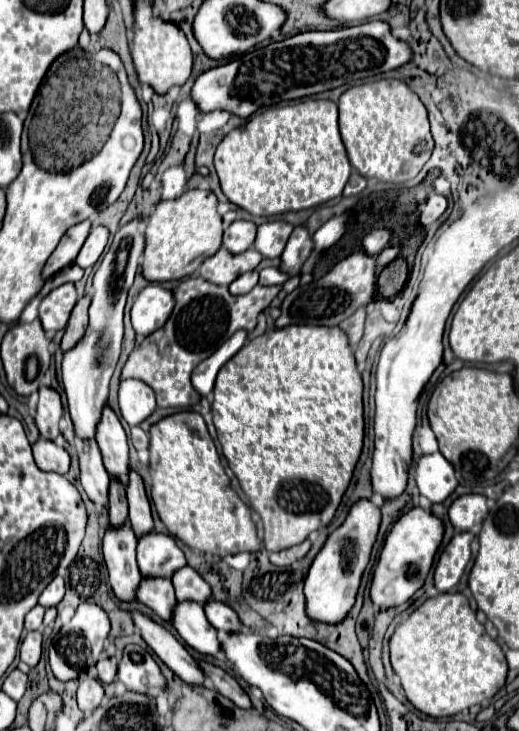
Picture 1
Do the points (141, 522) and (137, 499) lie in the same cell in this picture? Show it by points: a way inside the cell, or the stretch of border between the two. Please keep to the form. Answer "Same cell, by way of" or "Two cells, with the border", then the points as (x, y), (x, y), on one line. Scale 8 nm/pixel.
Same cell, by way of (134, 511)

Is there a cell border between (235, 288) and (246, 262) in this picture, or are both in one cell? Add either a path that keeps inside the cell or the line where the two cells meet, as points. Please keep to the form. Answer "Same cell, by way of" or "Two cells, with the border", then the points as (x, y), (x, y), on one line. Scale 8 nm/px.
Two cells, with the border (229, 287), (229, 285), (232, 282), (234, 282), (236, 278), (241, 277), (242, 274), (250, 273), (256, 270)

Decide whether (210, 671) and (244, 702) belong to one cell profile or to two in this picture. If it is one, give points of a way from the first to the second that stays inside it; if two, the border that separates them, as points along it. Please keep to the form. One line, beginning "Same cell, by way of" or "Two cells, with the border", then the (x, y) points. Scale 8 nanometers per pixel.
Same cell, by way of (222, 685)

